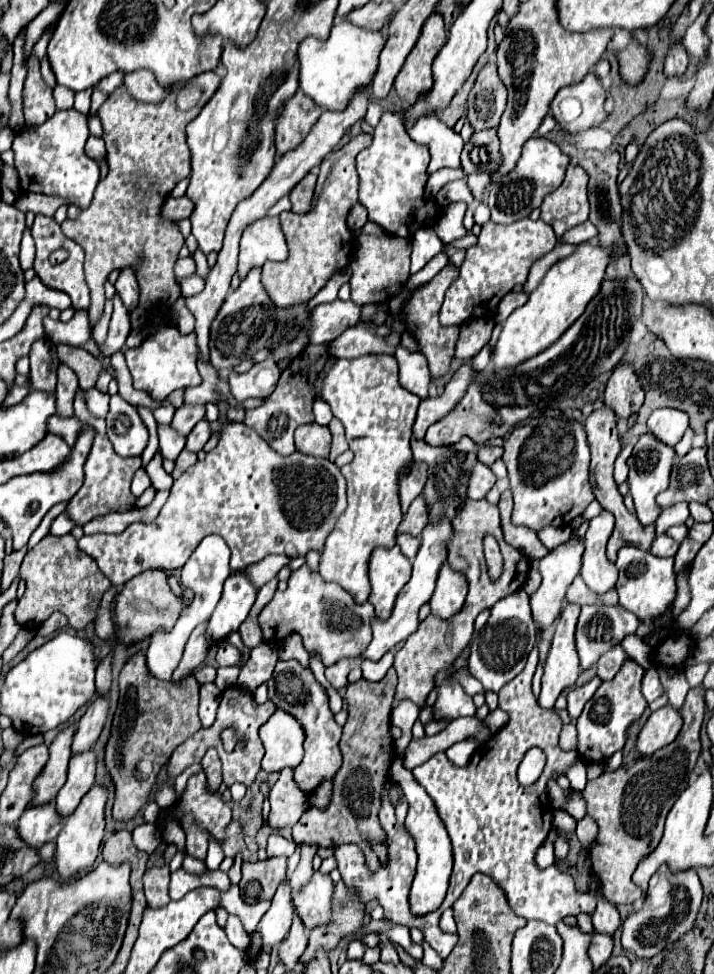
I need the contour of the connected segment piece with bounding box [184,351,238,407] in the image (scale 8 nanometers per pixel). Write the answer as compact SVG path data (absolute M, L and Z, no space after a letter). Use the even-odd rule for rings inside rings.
M198 351L198 369L202 375L202 383L198 387L188 387L184 389L184 403L186 405L204 405L208 401L216 403L218 391L214 391L214 387L222 387L222 391L226 391L226 397L230 399L232 407L238 407L238 403L234 403L234 399L230 397L230 391L226 387L226 383L220 379L218 371L214 371L214 367L206 367L206 363L202 361L202 356Z

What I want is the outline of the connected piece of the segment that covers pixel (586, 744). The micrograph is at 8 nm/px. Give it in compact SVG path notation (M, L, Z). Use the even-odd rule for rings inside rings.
M626 659L622 669L616 673L616 677L612 681L604 681L594 693L594 697L586 703L582 715L578 717L578 751L586 763L606 761L612 753L624 747L626 741L624 735L628 725L634 719L638 719L646 709L646 701L640 693L642 677L644 669L638 663Z

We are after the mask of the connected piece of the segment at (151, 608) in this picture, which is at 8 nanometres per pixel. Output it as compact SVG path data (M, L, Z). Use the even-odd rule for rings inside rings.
M150 569L142 575L136 575L130 579L124 589L120 591L120 597L116 599L116 625L118 625L118 637L124 643L130 641L142 641L144 637L150 637L156 629L172 627L172 621L180 617L180 613L186 609L184 597L176 597L174 591L168 585L168 577L162 569Z

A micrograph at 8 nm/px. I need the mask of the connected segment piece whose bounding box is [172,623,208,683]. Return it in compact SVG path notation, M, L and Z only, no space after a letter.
M206 623L198 625L188 643L186 643L186 649L184 649L184 657L180 661L180 667L174 671L172 675L172 681L174 683L180 683L186 675L190 675L204 659L206 659L206 653L208 653L208 647L206 647L206 637L204 637L204 631L206 631Z

